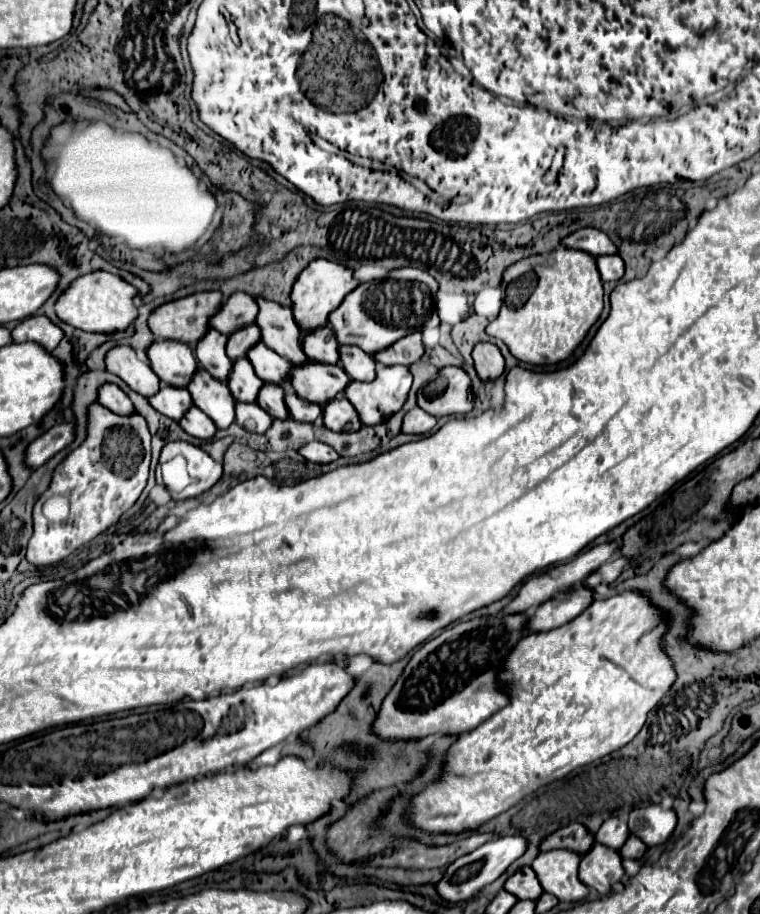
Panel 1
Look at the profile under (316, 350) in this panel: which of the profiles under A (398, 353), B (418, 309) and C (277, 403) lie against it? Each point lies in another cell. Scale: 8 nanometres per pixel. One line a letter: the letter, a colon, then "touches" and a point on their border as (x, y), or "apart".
A: apart
B: touches (333, 335)
C: apart

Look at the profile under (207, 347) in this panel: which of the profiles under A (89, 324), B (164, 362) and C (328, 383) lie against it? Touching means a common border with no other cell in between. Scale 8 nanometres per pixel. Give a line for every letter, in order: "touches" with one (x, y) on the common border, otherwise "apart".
A: apart
B: touches (196, 358)
C: apart

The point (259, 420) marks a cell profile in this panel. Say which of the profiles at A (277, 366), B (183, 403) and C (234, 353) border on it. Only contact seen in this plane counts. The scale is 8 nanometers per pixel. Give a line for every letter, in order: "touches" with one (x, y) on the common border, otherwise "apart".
A: apart
B: apart
C: apart

